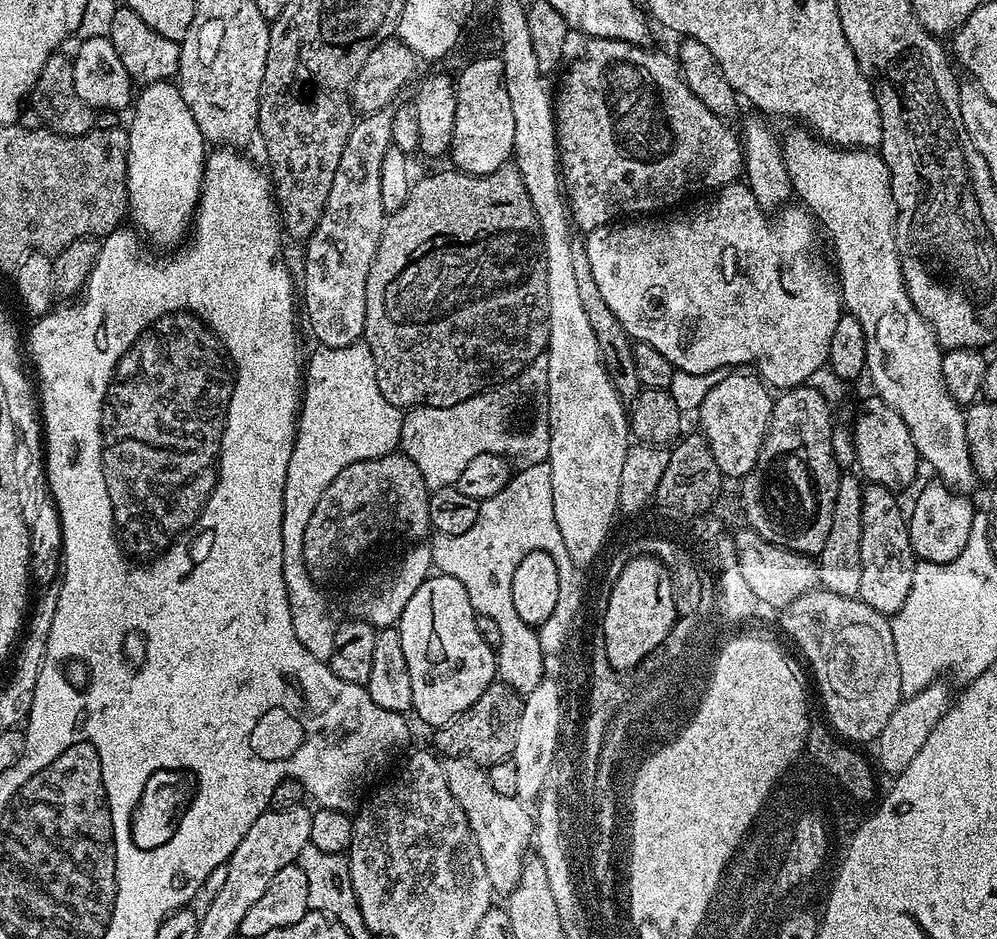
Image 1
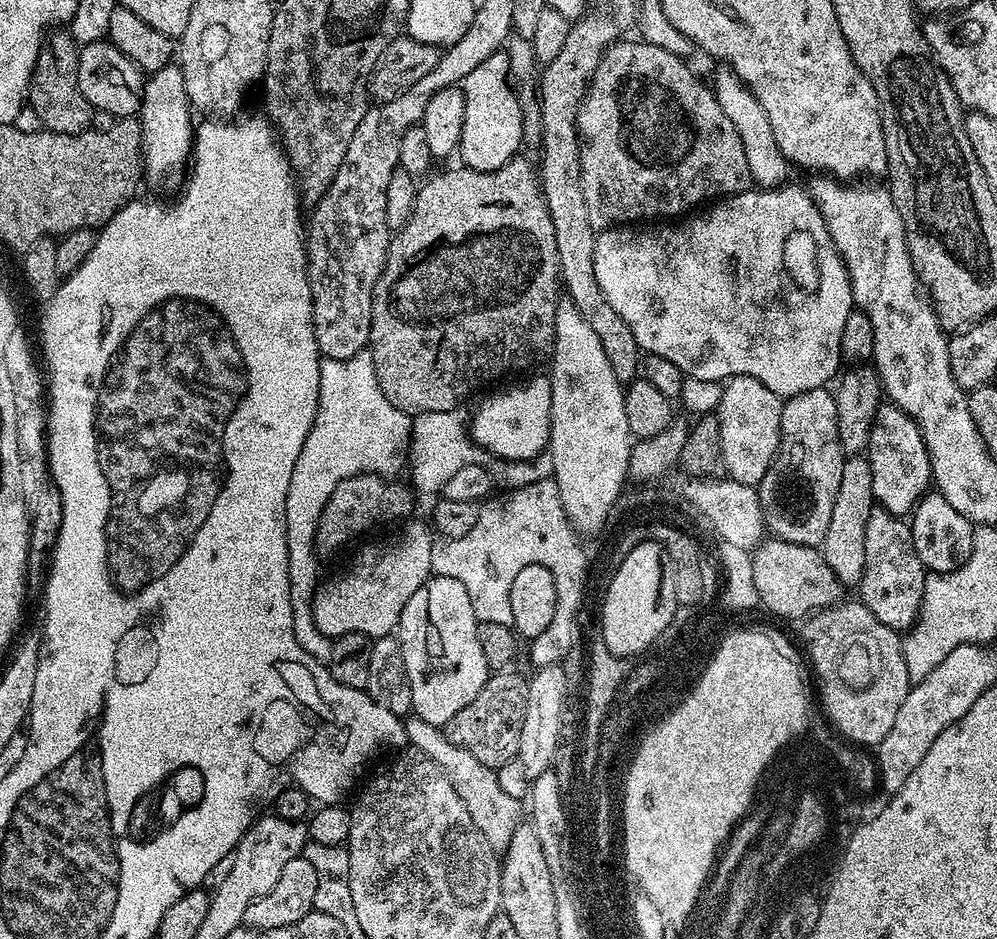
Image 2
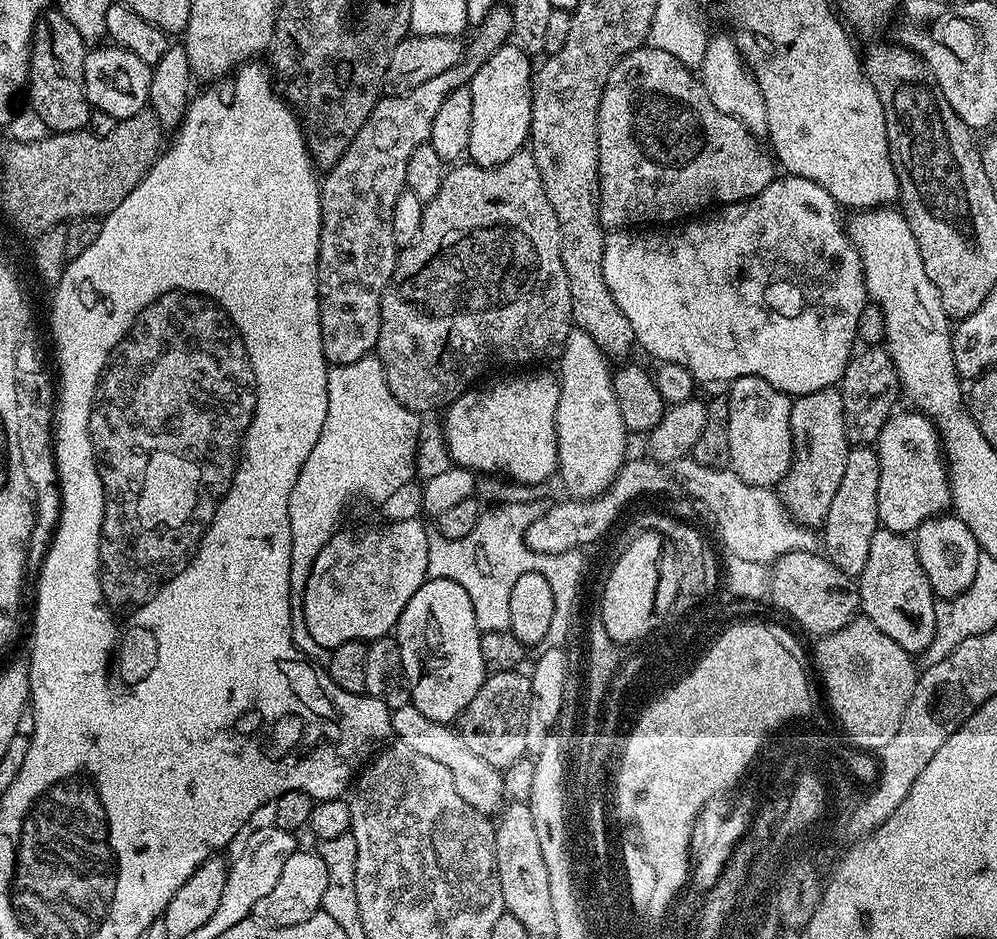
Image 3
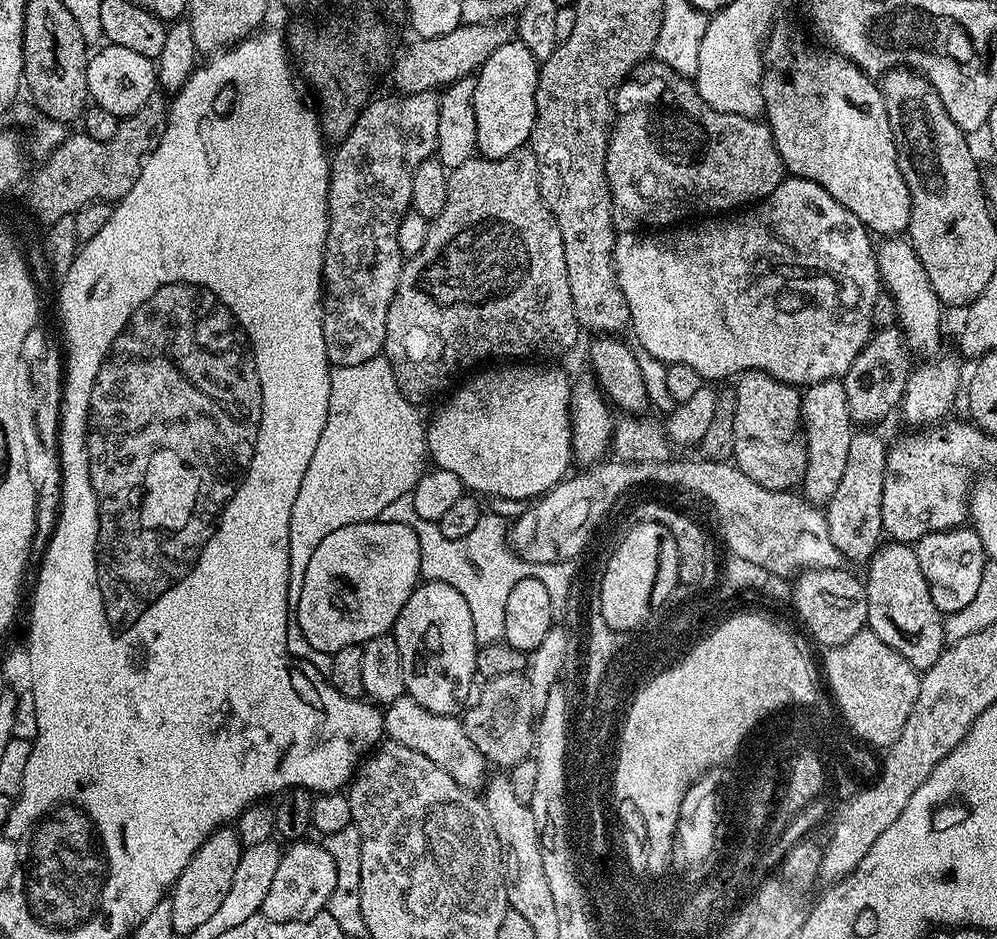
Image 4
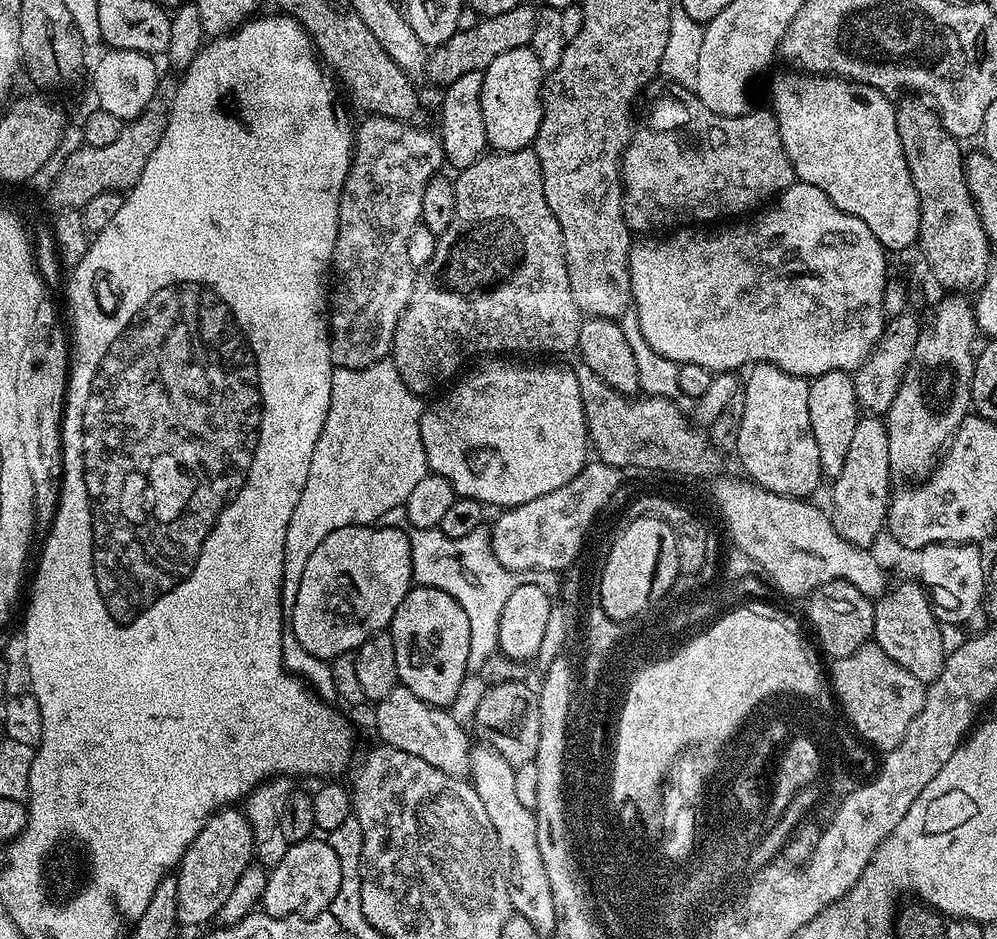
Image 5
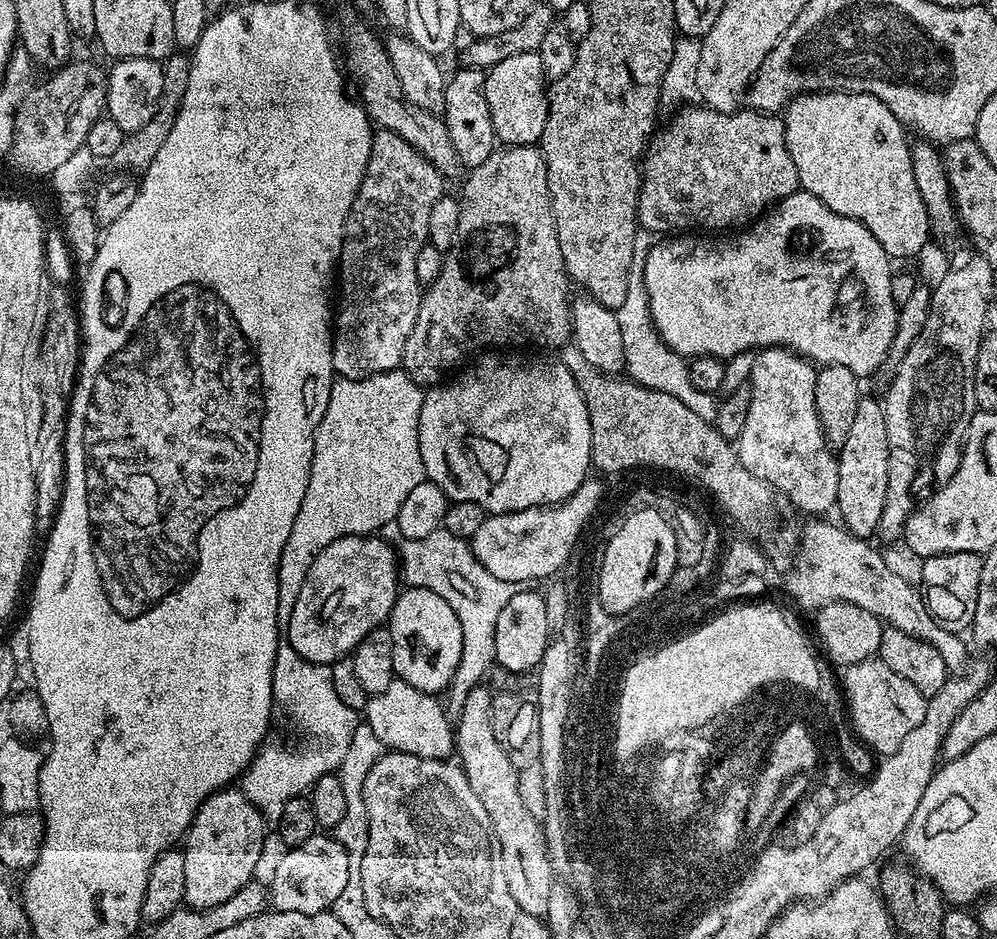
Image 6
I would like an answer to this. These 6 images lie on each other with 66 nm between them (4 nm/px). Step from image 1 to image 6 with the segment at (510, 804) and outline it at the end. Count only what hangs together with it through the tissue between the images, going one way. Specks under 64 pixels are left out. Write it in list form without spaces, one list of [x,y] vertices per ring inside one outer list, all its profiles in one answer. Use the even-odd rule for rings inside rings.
[[[394,679],[382,694],[371,697],[366,709],[366,723],[374,730],[385,749],[405,752],[431,760],[448,760],[456,747],[453,721],[444,713],[445,705],[439,704],[431,692],[423,692],[410,682]]]

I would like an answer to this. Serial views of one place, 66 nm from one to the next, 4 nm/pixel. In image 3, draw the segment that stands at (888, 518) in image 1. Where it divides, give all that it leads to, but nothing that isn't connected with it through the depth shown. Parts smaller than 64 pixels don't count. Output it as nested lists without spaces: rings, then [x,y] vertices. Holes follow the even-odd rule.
[[[879,527],[870,540],[869,557],[857,585],[863,617],[914,656],[928,648],[936,629],[938,602],[918,561],[915,543],[907,535]]]

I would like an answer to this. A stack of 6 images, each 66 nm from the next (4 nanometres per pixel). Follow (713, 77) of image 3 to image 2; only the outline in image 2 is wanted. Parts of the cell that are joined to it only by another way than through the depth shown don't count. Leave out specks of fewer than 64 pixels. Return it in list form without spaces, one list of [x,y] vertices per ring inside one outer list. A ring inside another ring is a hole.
[[[720,66],[716,72],[714,91],[718,106],[722,106],[722,114],[734,122],[734,130],[738,130],[738,138],[742,138],[742,150],[746,150],[746,162],[750,165],[753,185],[757,189],[779,188],[789,183],[790,165],[788,159],[778,150],[778,141],[774,139],[774,130],[770,126],[770,118],[766,118],[766,110],[762,110],[762,102],[754,98],[754,94],[741,80],[735,76],[731,68]]]

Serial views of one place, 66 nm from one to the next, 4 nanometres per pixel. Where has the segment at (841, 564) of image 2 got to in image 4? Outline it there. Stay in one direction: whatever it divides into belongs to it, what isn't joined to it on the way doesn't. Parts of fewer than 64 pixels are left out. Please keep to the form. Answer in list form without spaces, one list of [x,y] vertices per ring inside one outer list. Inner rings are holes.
[[[856,430],[850,438],[850,451],[846,454],[846,467],[838,481],[838,490],[826,506],[830,542],[838,546],[845,561],[863,565],[870,561],[882,544],[882,482],[886,478],[888,444],[876,430]]]

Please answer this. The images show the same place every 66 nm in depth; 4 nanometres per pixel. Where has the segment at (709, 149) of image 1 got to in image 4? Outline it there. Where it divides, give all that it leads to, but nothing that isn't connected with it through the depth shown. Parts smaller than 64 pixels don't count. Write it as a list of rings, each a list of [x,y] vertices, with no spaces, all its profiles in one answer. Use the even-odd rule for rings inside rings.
[[[652,58],[638,65],[631,76],[614,93],[614,127],[608,138],[608,161],[606,178],[612,195],[612,217],[617,233],[640,232],[641,230],[664,230],[669,226],[679,225],[689,218],[704,218],[709,214],[728,214],[733,210],[743,209],[767,198],[786,178],[786,169],[778,154],[778,146],[772,137],[772,129],[759,119],[751,120],[738,114],[726,114],[706,106],[698,94],[695,83],[687,76],[680,76],[670,66]]]

